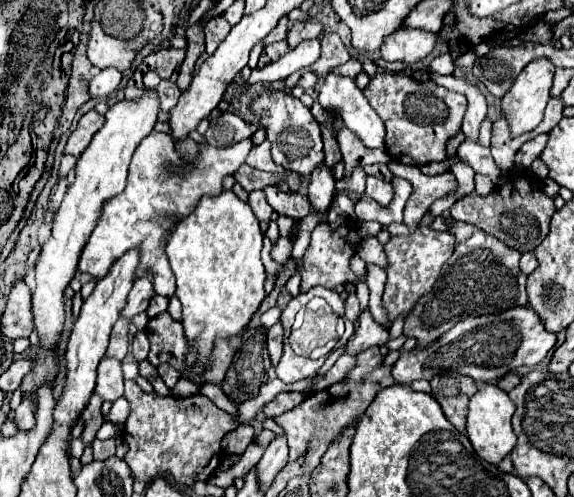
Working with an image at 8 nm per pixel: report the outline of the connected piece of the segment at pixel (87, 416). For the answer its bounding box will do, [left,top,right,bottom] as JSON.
[79,394,103,444]

